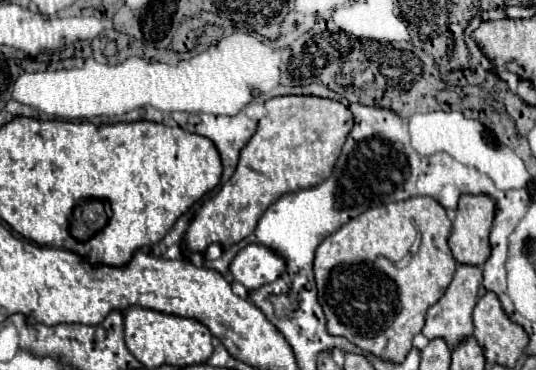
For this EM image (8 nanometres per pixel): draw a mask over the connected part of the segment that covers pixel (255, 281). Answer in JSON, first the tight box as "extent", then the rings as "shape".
{"extent":[230,244,286,290],"shape":[[[248,244],[234,256],[230,264],[232,278],[236,282],[242,282],[246,290],[256,290],[264,284],[270,284],[284,272],[286,260],[278,256],[278,252],[262,244]]]}

